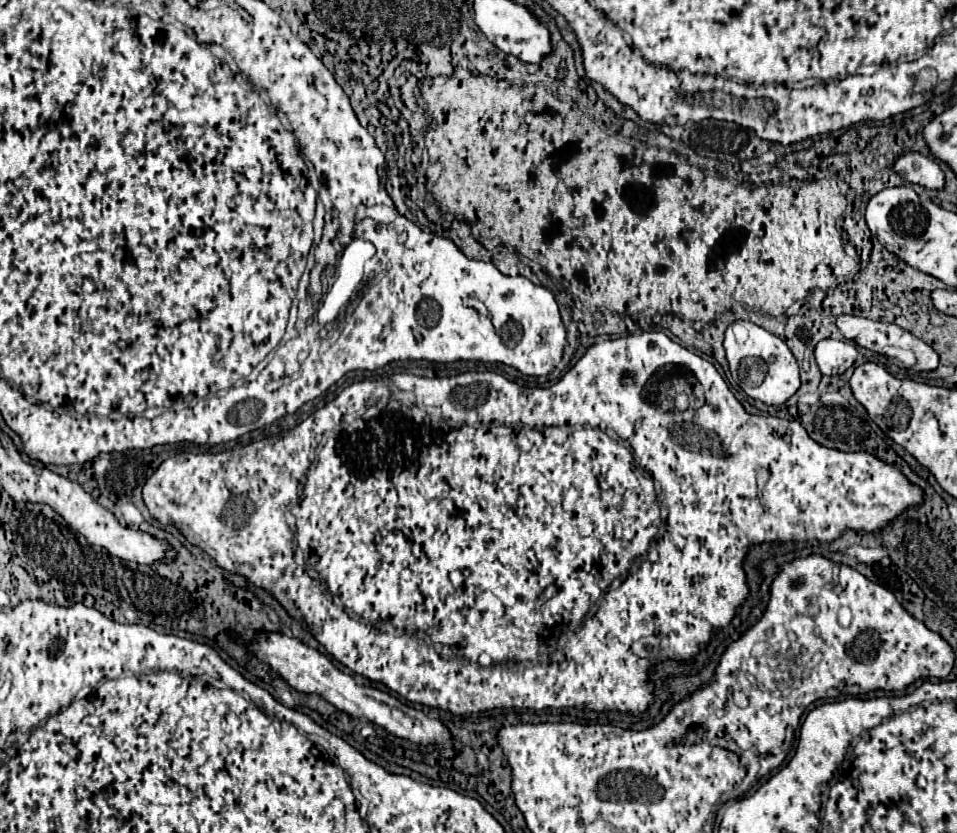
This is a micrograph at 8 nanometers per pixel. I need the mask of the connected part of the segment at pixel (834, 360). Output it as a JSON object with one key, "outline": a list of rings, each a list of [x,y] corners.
{"outline":[[[821,340],[815,346],[815,360],[821,374],[839,376],[855,364],[857,346],[843,340]]]}

